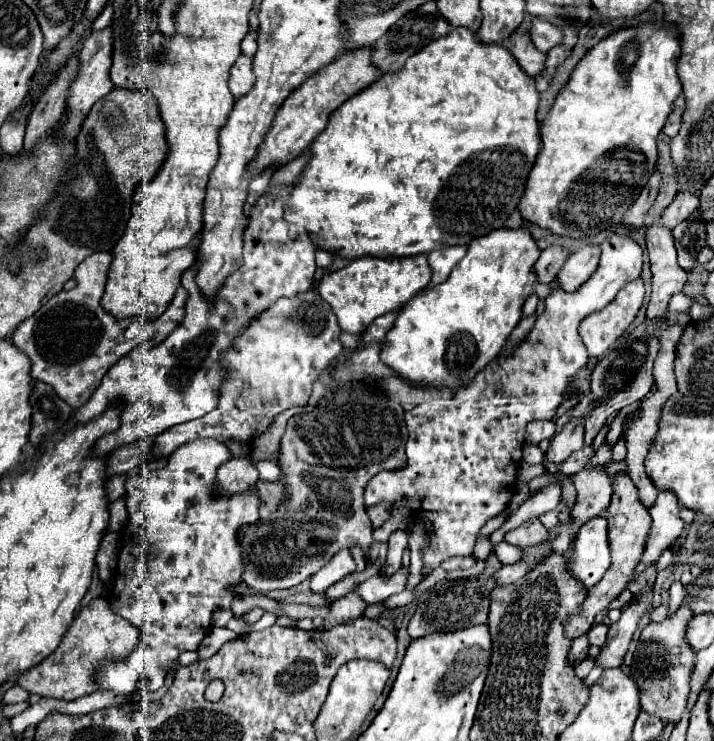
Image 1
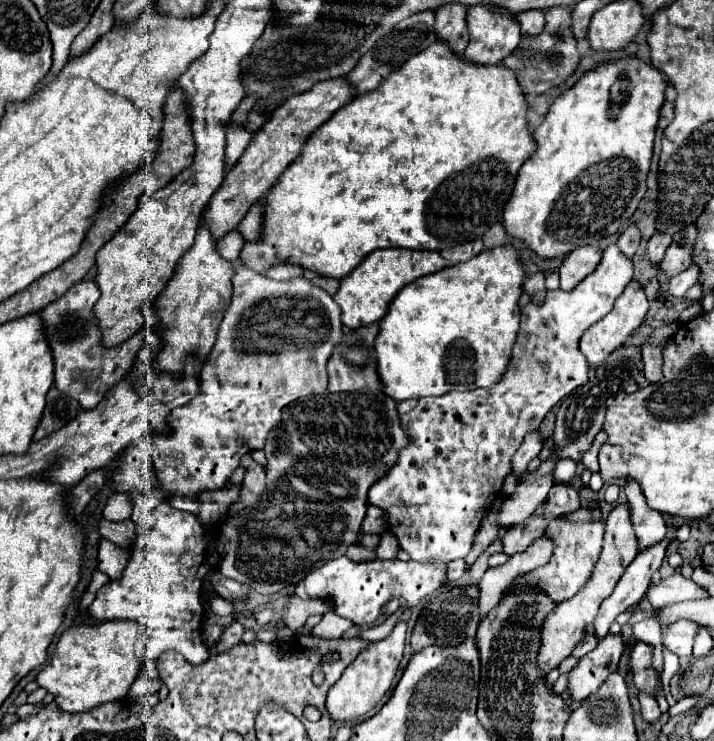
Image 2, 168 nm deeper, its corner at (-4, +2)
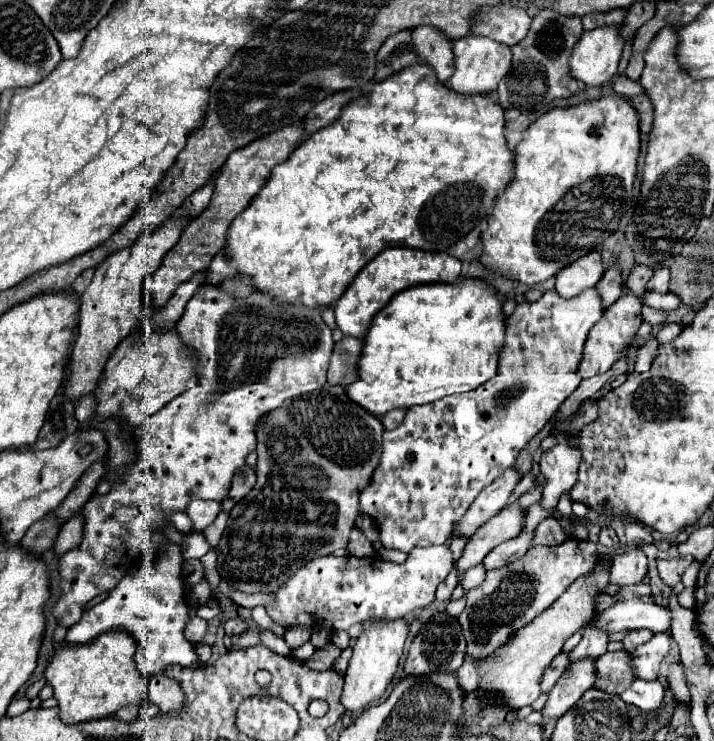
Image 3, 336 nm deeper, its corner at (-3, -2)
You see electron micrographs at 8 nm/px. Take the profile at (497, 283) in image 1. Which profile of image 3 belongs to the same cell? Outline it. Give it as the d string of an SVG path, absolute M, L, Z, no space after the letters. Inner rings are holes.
M461 276L459 284L423 284L423 288L409 288L399 292L399 296L391 298L391 302L387 304L387 308L383 308L383 312L379 312L375 316L375 320L371 322L371 328L367 330L365 336L365 348L363 348L363 358L359 362L359 376L361 380L357 380L355 384L351 384L347 388L347 394L353 402L361 404L363 408L367 408L371 414L375 416L383 416L385 412L393 410L393 408L411 408L417 404L431 404L435 400L441 400L445 396L451 394L461 394L461 392L471 392L477 386L485 384L487 380L491 380L497 374L497 366L499 366L499 354L501 348L505 344L505 332L507 332L507 318L503 314L503 302L499 302L499 294L495 288L491 288L485 280L479 278L471 278L471 276Z

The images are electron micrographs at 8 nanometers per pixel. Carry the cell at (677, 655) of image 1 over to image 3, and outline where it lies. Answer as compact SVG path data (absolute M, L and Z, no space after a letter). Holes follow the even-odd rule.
M605 652L603 656L599 656L595 666L595 688L601 688L611 694L621 694L629 686L629 674L633 674L629 652Z

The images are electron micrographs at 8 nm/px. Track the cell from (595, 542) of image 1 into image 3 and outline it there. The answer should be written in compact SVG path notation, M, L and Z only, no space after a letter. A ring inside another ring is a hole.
M569 538L563 544L551 546L531 546L529 552L503 566L487 572L481 586L467 592L467 606L459 616L463 634L467 640L467 654L481 660L503 646L511 632L527 626L535 616L547 610L579 576L585 576L597 560L597 544L591 540Z

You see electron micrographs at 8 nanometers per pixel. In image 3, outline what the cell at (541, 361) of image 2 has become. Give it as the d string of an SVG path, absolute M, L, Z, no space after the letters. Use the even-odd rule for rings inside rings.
M587 288L569 300L557 292L545 292L535 302L521 302L509 316L507 338L495 378L473 392L453 394L433 404L409 408L403 422L383 434L381 462L373 472L371 484L361 492L359 504L361 512L377 522L385 548L409 552L421 542L445 544L453 538L455 524L465 516L475 496L515 464L525 444L543 430L563 400L579 388L581 376L577 374L577 366L583 356L583 342L601 316L603 306L597 288Z

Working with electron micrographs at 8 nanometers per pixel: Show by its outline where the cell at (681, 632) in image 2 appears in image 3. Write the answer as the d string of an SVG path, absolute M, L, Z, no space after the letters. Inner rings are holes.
M655 634L649 642L641 644L631 652L631 664L635 668L635 676L643 680L657 678L657 664L669 654L673 638L669 634Z

